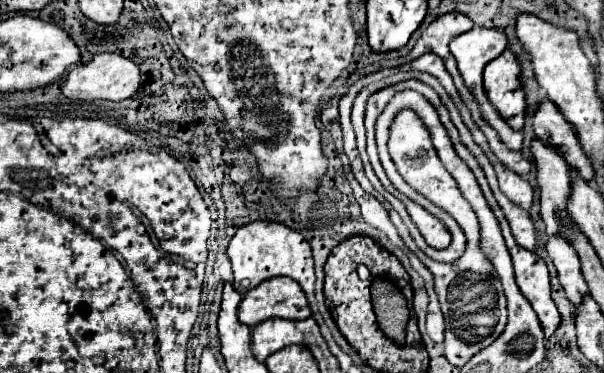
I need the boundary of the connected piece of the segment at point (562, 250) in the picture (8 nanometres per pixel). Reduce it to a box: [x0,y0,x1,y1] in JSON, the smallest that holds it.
[546,235,588,313]

